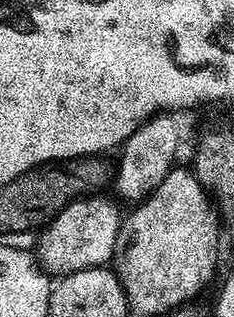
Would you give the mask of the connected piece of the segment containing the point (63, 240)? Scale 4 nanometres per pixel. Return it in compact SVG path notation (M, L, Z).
M102 193L71 199L49 220L44 229L46 232L41 232L36 255L47 272L63 277L90 267L105 267L113 260L120 226L119 220L114 220L118 207L108 196L98 194Z

